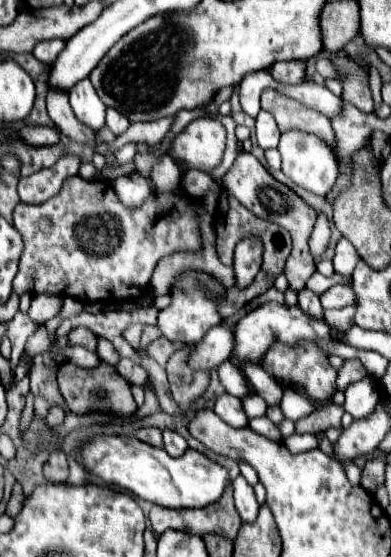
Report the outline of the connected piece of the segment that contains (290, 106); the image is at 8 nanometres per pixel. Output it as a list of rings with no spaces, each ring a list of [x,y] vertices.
[[[271,89],[263,91],[261,109],[273,113],[273,117],[275,117],[281,131],[297,129],[297,131],[307,131],[307,133],[319,135],[319,139],[323,139],[335,151],[337,163],[341,165],[335,135],[333,135],[333,129],[331,129],[329,119],[325,115],[319,115],[315,109],[309,109],[303,103],[287,99],[287,97],[271,91]]]

